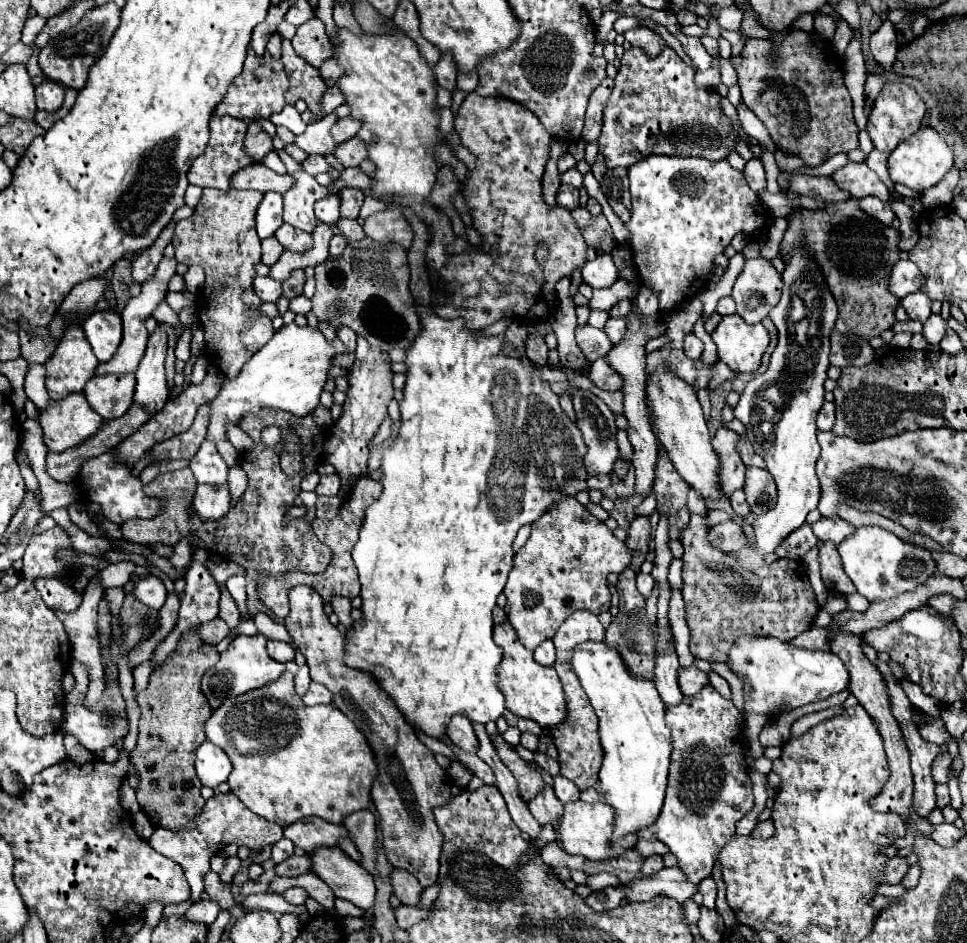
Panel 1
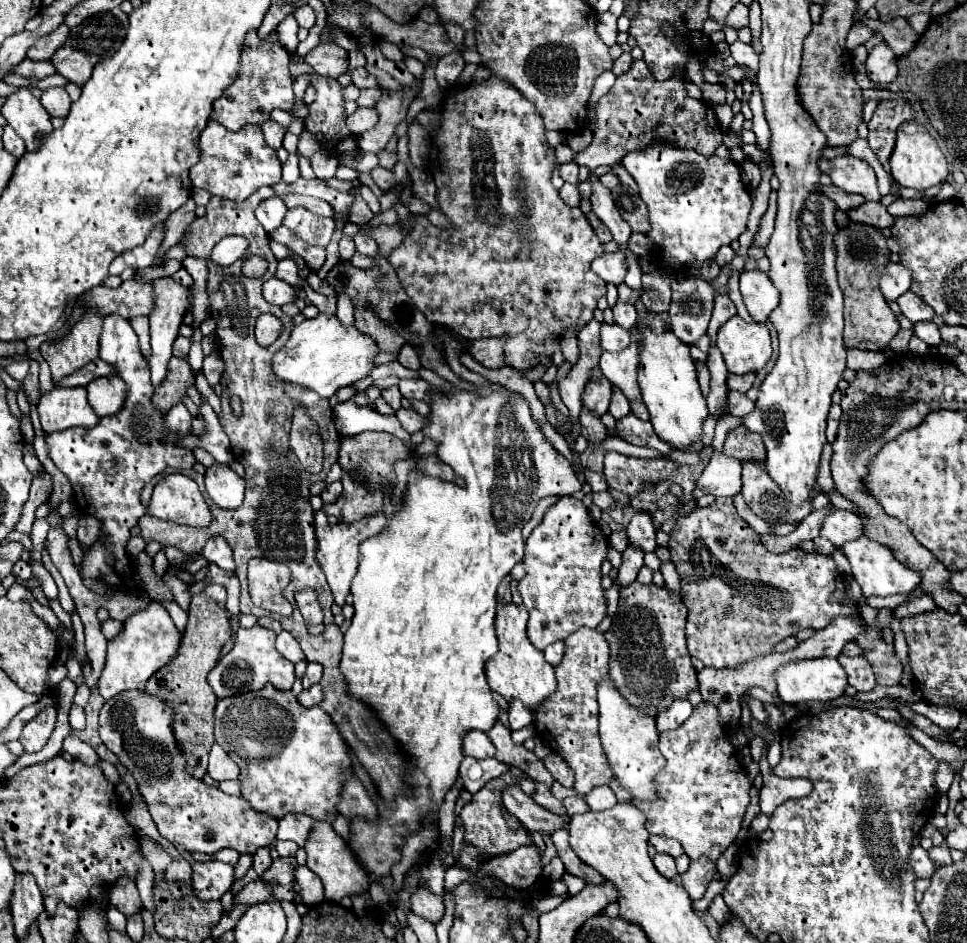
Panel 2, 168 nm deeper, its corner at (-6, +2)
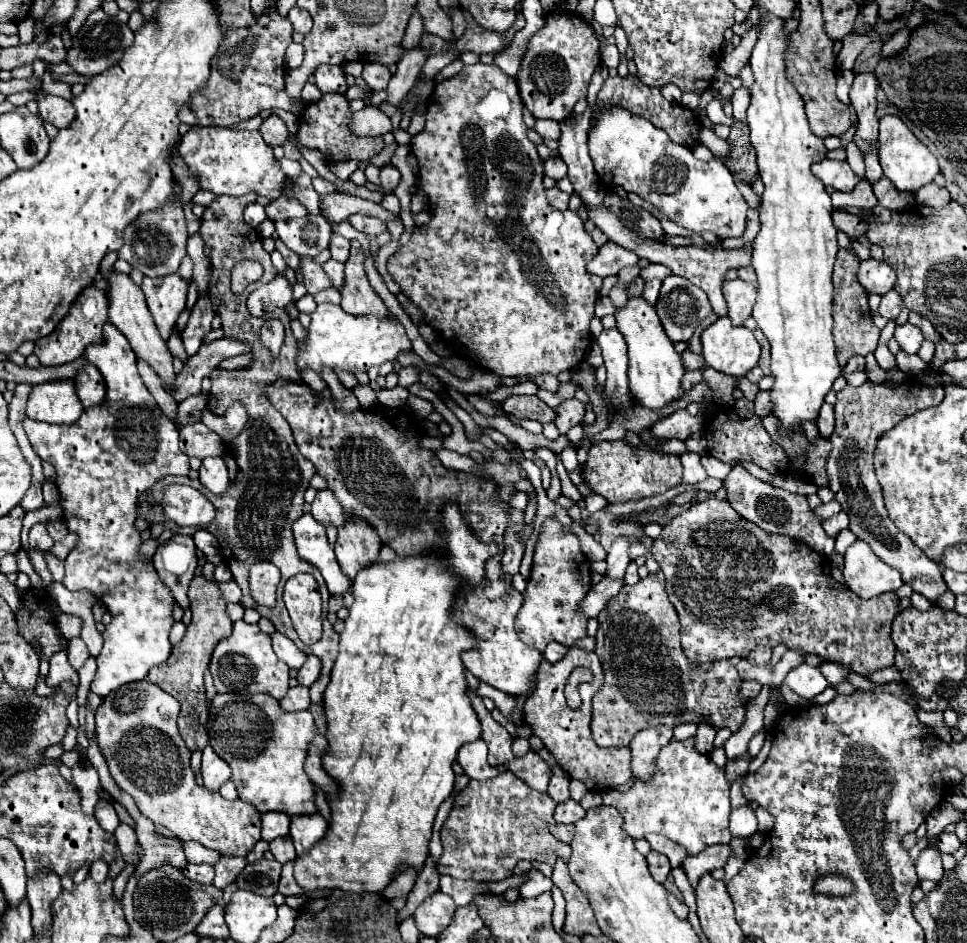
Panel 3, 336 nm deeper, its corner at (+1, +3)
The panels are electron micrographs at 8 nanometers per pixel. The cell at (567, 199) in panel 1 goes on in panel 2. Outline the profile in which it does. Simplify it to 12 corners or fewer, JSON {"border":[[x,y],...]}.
{"border":[[565,183],[559,195],[569,207],[579,207],[577,185]]}

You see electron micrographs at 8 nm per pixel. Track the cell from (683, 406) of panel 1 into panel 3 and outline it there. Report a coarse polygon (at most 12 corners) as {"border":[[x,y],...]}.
{"border":[[644,298],[614,316],[634,402],[684,396],[682,356]]}

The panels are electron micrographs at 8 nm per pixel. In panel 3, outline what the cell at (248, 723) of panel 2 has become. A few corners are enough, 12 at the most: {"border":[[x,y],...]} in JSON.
{"border":[[216,694],[208,736],[240,800],[316,814],[310,710]]}

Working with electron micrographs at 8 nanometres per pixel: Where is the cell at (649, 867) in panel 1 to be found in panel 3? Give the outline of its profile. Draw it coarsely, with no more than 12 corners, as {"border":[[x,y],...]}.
{"border":[[664,854],[646,856],[652,878],[662,884],[670,874],[670,862]]}

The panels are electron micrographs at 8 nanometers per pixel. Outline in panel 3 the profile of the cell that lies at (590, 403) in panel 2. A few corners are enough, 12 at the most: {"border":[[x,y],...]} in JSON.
{"border":[[578,398],[564,400],[558,408],[556,426],[566,434],[580,424],[586,404]]}

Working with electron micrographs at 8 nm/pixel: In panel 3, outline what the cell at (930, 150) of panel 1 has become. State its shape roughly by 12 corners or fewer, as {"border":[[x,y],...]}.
{"border":[[898,116],[880,118],[884,176],[916,192],[940,172]]}

